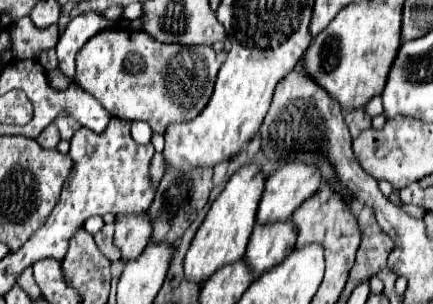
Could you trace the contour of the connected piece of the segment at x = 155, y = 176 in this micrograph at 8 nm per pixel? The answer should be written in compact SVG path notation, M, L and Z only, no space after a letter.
M154 153L152 157L152 163L150 163L150 179L152 179L152 185L156 187L164 175L166 167L164 167L164 159L162 159L162 153Z

